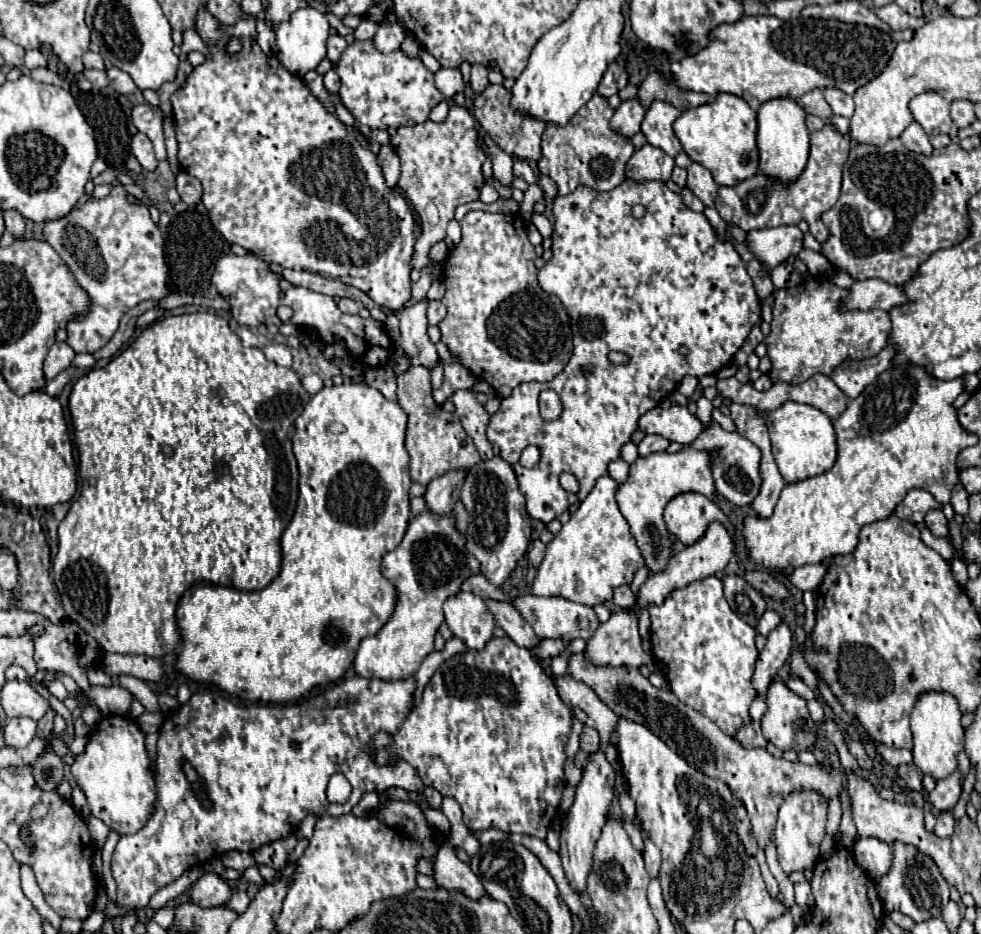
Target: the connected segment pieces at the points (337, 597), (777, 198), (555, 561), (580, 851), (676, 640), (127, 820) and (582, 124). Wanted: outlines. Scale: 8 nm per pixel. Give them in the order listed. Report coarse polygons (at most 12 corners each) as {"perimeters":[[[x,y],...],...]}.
{"perimeters":[[[367,383],[295,419],[261,591],[197,585],[181,673],[243,701],[337,681],[393,615],[407,413]],[[831,121],[811,133],[789,187],[753,175],[719,187],[717,211],[743,231],[809,223],[837,199],[851,141]],[[609,475],[547,545],[531,595],[613,599],[645,567]],[[589,753],[561,829],[559,857],[585,889],[615,797],[615,771]],[[719,577],[651,607],[669,689],[735,737],[755,631]],[[105,715],[71,767],[91,813],[145,827],[157,771],[141,727]],[[595,93],[567,125],[547,123],[541,173],[559,195],[627,179],[631,139]]]}

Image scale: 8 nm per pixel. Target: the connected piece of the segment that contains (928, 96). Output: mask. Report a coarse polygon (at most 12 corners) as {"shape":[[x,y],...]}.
{"shape":[[933,91],[911,99],[909,109],[927,135],[957,139],[949,101]]}

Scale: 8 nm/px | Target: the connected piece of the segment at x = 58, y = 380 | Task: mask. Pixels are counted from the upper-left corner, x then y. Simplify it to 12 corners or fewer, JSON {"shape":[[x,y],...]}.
{"shape":[[62,371],[47,382],[45,392],[58,397],[70,380],[69,371]]}

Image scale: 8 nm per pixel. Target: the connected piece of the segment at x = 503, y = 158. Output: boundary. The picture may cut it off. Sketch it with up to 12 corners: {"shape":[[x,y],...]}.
{"shape":[[485,131],[481,139],[487,145],[495,179],[511,187],[513,157],[501,151]]}

